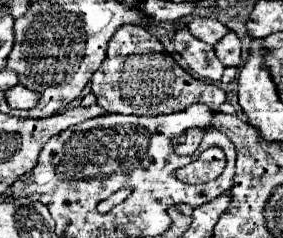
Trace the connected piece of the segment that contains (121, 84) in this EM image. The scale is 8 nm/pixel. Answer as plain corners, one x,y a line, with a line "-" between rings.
122,26
112,36
108,44
108,54
102,66
94,72
90,80
90,90
98,98
98,106
102,106
106,112
112,114
134,114
134,116
160,116
160,114
172,114
188,108
190,104
206,104
212,112
220,112
220,106
226,102
224,90
214,82
204,82
192,78
182,66
176,64
176,60
164,50
162,42
150,34
148,30
140,26

